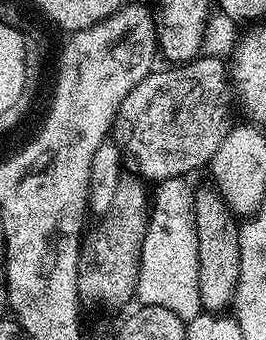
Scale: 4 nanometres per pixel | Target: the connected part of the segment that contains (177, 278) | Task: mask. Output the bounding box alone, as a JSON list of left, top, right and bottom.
[135,177,204,323]

